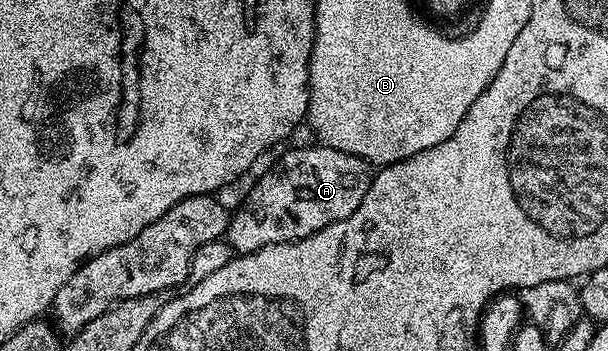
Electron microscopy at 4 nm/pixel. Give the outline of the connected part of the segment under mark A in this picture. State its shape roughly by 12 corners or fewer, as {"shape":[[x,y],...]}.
{"shape":[[292,148],[231,213],[233,253],[312,236],[358,210],[370,168]]}

